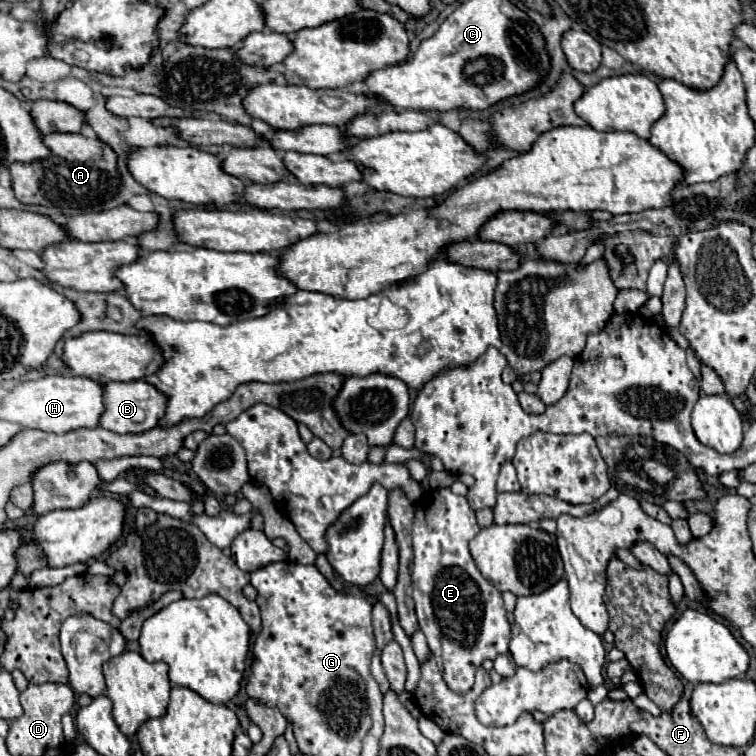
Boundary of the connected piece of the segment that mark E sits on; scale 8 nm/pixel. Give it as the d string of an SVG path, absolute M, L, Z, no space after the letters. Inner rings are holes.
M450 488L432 490L424 502L416 506L412 528L412 588L416 616L446 686L456 694L470 692L482 660L508 654L510 642L510 624L506 620L502 594L480 574L468 550L470 540L478 532L474 510L464 496L454 494Z

